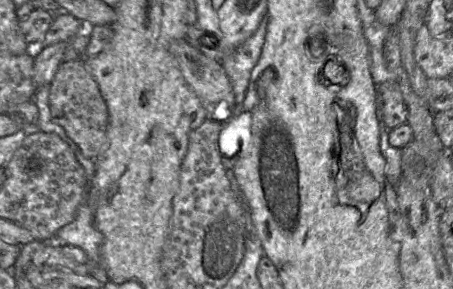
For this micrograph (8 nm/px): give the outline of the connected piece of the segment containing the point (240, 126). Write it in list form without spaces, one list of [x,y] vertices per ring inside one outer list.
[[[249,112],[232,115],[220,133],[220,150],[228,156],[234,156],[240,152],[240,148],[247,148],[252,141],[251,125]]]

